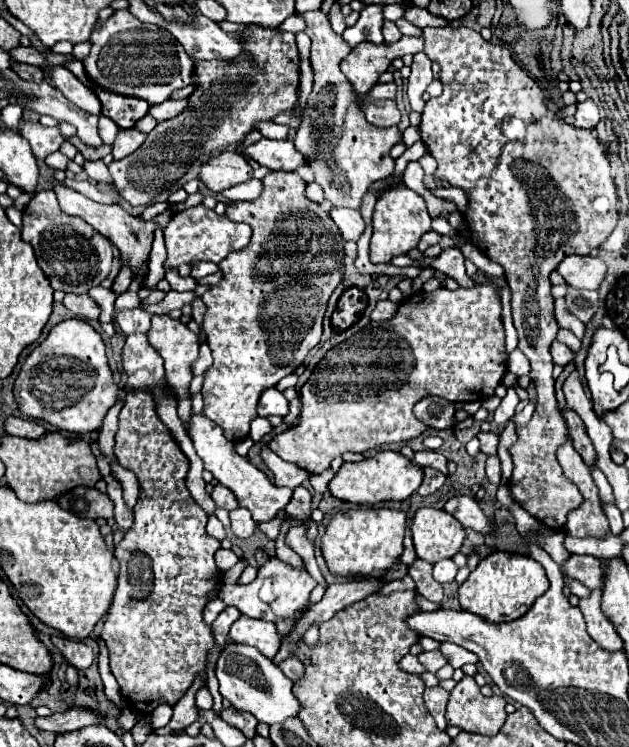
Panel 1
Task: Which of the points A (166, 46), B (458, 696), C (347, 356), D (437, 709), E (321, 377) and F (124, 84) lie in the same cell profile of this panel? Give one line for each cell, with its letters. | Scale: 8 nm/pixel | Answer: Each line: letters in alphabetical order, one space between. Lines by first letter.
A F
B
C E
D

